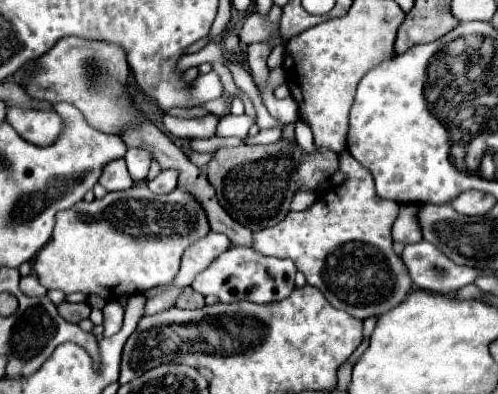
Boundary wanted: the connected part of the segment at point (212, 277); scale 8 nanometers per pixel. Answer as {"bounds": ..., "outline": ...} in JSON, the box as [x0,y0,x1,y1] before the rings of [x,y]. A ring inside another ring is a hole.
{"bounds":[192,247,296,303],"outline":[[[230,247],[222,253],[206,271],[202,271],[192,289],[202,295],[216,295],[222,303],[234,301],[252,301],[252,303],[274,303],[286,299],[294,289],[296,267],[290,259],[266,257],[250,247]]]}

